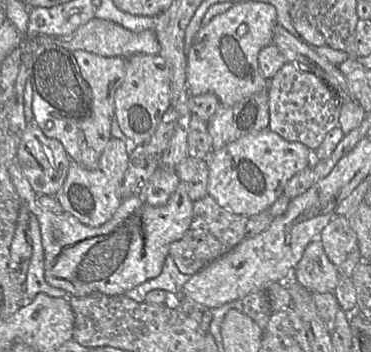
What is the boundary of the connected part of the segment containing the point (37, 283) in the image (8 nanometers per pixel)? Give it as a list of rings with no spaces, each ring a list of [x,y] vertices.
[[[35,216],[29,218],[29,236],[32,244],[32,255],[28,267],[24,301],[30,302],[37,294],[46,294],[56,298],[69,298],[69,294],[49,285],[44,276],[44,252],[41,241],[40,227]]]

